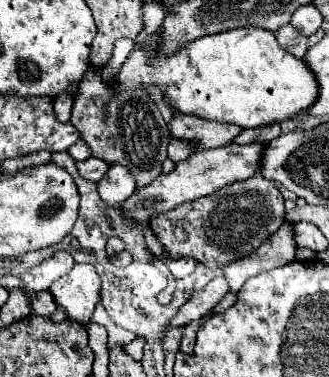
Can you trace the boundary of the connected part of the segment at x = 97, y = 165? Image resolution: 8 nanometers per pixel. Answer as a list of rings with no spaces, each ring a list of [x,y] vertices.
[[[89,156],[89,158],[83,160],[83,162],[77,162],[79,174],[81,174],[85,180],[89,180],[89,182],[99,182],[99,180],[105,176],[107,168],[109,168],[109,164],[103,162],[103,160],[97,160],[95,156]]]

